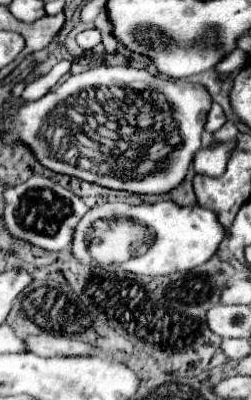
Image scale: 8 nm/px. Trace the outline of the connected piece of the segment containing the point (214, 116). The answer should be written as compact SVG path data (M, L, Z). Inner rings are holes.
M212 103L212 109L208 113L208 121L206 121L206 127L204 129L208 133L216 133L224 123L226 123L226 115L224 115L222 107L218 103Z

